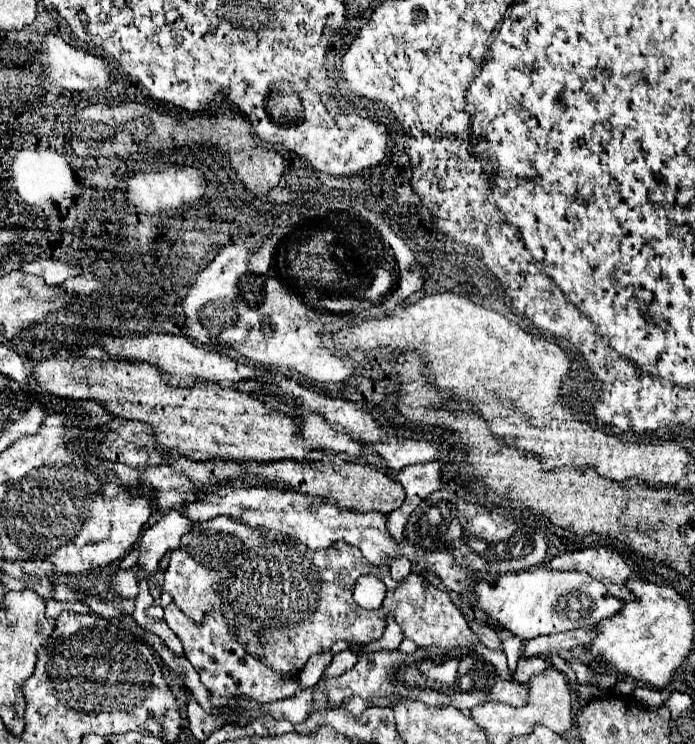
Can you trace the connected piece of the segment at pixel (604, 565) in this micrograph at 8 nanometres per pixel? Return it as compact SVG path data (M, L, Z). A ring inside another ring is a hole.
M590 547L572 553L560 553L546 563L548 569L556 571L580 571L588 573L596 581L600 581L610 595L628 601L634 595L624 587L626 579L634 575L634 571L624 563L618 551L608 547Z

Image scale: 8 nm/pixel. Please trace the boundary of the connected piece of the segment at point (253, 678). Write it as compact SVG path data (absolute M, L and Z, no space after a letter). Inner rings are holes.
M174 603L166 609L166 623L184 645L184 655L200 675L200 681L212 695L244 695L266 701L278 701L292 697L298 691L298 675L278 673L264 665L262 659L252 657L244 645L236 639L236 625L230 625L222 611L208 611L202 623L186 617Z

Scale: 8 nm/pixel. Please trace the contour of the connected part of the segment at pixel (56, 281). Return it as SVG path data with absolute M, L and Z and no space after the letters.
M40 259L40 261L32 261L32 263L24 263L20 267L20 271L28 273L28 275L38 275L46 281L46 285L62 285L68 277L76 277L78 269L72 267L70 263L62 263L62 261L52 261L52 259Z

